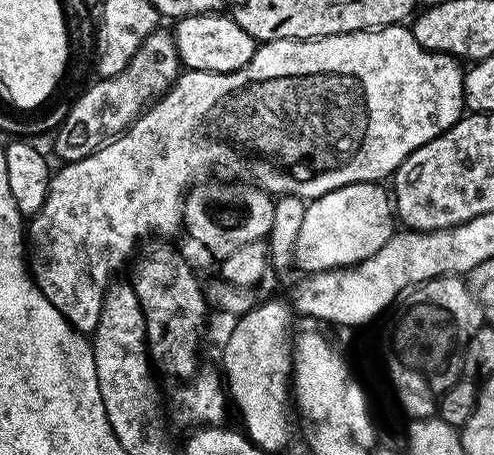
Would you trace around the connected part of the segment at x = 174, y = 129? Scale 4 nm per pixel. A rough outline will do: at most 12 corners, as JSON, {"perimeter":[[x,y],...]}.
{"perimeter":[[407,25],[185,69],[61,165],[26,226],[95,331],[140,238],[237,166],[273,196],[379,183],[465,113]]}

